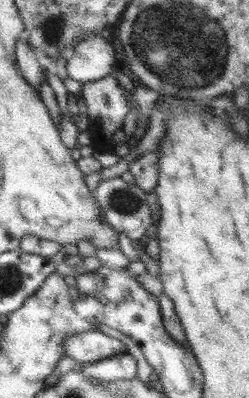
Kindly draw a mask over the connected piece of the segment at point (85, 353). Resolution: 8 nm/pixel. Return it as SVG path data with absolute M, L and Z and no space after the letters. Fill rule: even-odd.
M92 327L65 338L62 346L64 355L75 359L77 366L82 363L95 363L127 350L119 339Z

